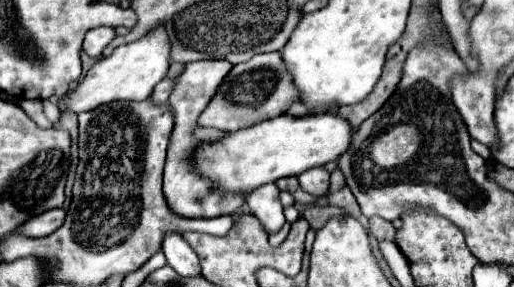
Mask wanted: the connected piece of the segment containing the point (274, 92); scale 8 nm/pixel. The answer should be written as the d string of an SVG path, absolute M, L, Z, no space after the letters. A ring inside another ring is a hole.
M263 53L255 55L247 63L239 63L231 69L231 75L221 83L215 101L207 105L207 109L199 117L201 127L217 127L223 131L239 131L245 127L251 127L255 123L261 123L265 119L273 119L283 115L293 103L301 101L299 91L295 83L291 81L291 73L285 67L283 55L277 53ZM259 119L259 121L249 121Z

